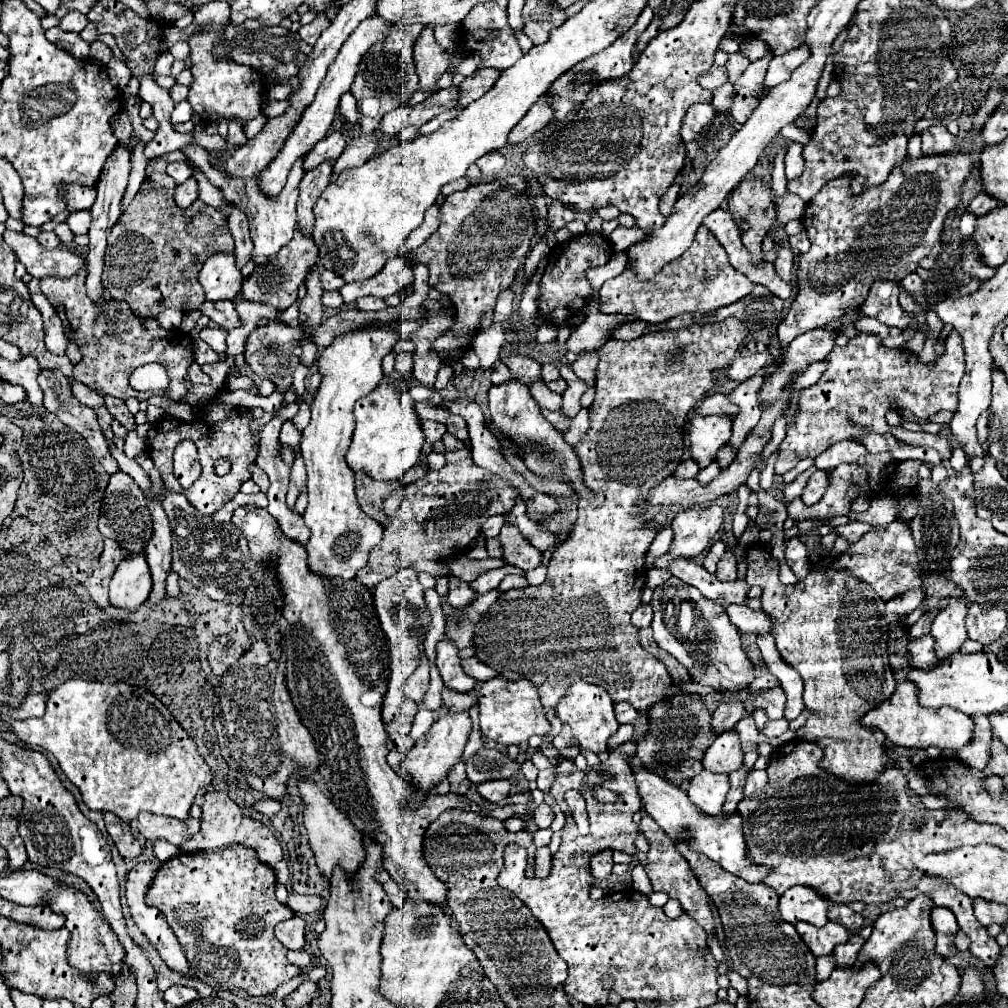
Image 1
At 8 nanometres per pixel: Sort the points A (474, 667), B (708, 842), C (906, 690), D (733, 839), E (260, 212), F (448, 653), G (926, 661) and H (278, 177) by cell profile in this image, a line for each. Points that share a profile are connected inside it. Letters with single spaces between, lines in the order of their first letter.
A
B D
C
E
F
G
H

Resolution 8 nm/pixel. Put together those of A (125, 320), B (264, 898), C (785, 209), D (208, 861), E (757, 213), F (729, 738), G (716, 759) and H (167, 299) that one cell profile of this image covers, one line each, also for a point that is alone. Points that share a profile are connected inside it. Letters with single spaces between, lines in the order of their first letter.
A
B D
C
E
F G
H

